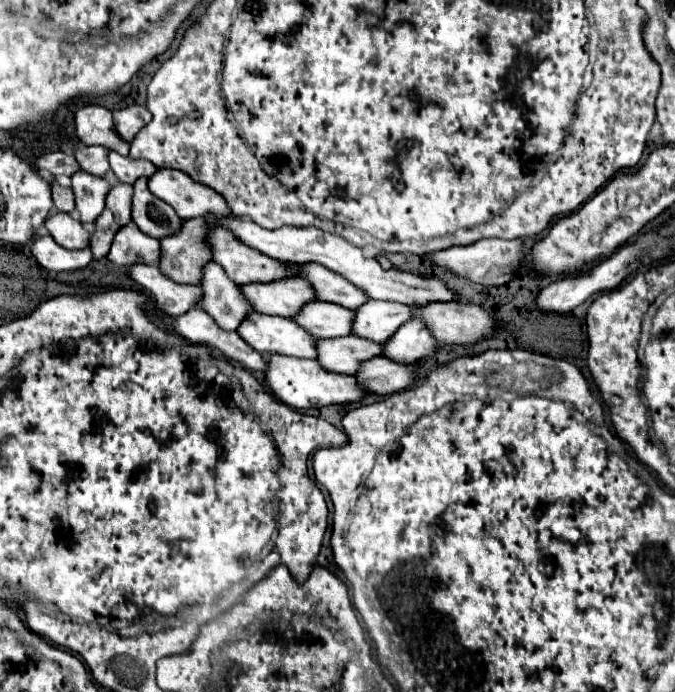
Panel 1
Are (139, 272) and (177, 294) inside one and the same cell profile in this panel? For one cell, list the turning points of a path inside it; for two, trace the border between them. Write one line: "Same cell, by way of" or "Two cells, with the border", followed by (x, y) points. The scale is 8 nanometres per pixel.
Same cell, by way of (158, 286)

